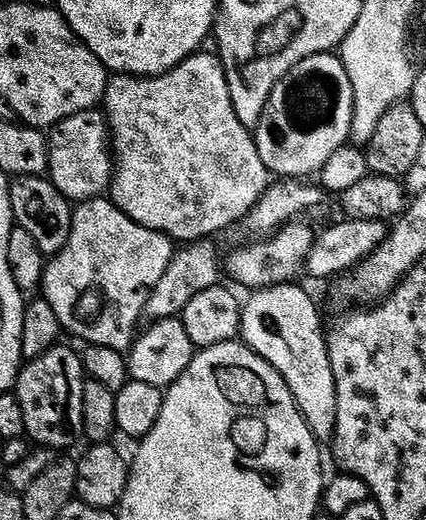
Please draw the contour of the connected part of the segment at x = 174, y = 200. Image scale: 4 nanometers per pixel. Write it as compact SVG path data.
M207 52L196 53L194 57L183 61L176 69L161 77L142 79L126 75L112 76L107 82L107 94L103 96L101 102L111 134L111 152L113 154L110 200L114 201L119 210L125 215L129 215L129 219L133 219L141 227L145 227L149 231L164 233L176 243L192 243L211 239L215 237L214 233L223 233L230 225L237 224L238 226L245 217L249 216L251 209L262 199L273 181L273 175L265 167L264 156L257 151L252 134L241 123L241 119L237 119L237 111L233 111L233 99L222 61L214 52Z

